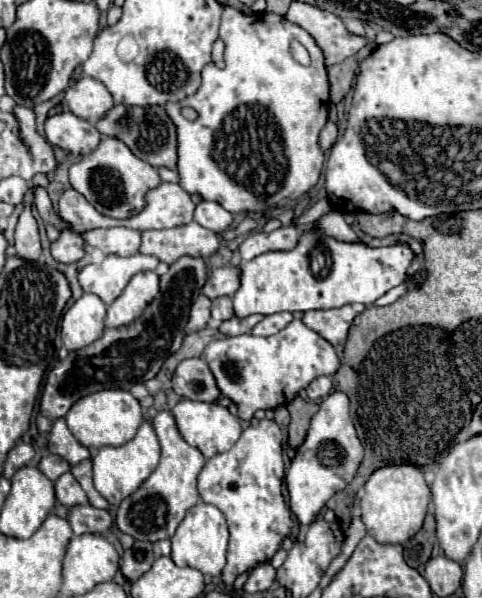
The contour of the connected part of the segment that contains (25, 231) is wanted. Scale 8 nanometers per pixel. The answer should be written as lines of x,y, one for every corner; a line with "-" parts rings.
24,196
24,211
18,219
18,225
16,225
16,255
20,259
26,259
26,261
38,261
42,249
40,249
40,237
38,237
38,227
36,227
36,219
32,217
30,213
30,205
32,205
33,199
26,198

